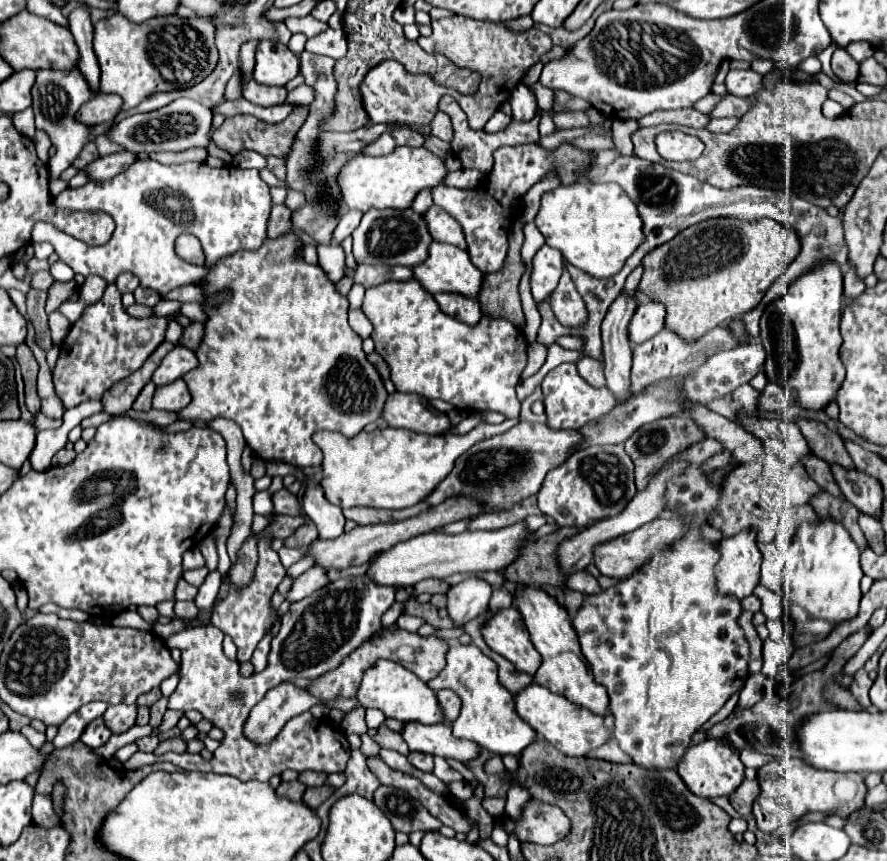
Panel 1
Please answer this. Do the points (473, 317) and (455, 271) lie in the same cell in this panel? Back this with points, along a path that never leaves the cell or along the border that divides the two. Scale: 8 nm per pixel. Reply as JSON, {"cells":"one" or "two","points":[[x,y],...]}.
{"cells":"two","points":[[434,295],[441,292],[454,292],[457,294],[462,294],[463,296],[468,296],[469,298],[473,297],[474,299],[477,299]]}

